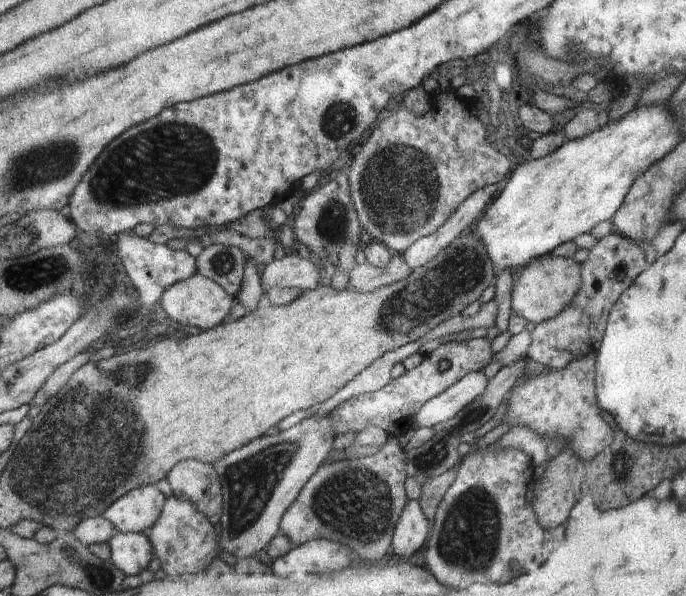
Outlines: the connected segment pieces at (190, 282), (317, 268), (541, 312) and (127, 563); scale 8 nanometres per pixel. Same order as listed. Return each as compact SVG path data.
M197 272L185 281L171 286L164 293L162 304L173 320L204 331L211 329L216 324L220 325L220 322L228 316L228 312L232 308L232 295L228 296L228 293L217 281L212 282L210 277L202 276Z
M288 251L280 259L263 266L260 274L261 287L265 290L278 286L307 291L320 284L322 265L316 258L308 260L294 251Z
M550 255L534 259L526 268L516 272L512 287L512 310L528 322L546 322L558 316L573 302L581 290L581 264L572 257L555 257Z
M120 532L109 543L113 550L113 561L127 575L139 575L144 570L148 570L152 558L157 556L157 550L148 532Z

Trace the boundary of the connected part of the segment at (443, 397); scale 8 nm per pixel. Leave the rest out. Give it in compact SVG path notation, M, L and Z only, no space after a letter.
M482 371L470 372L448 390L430 399L414 416L413 429L444 424L456 416L462 408L466 408L471 402L474 402L480 394L484 394L488 381Z

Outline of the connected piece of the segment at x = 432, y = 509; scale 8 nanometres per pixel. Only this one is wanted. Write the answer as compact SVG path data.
M457 467L448 472L444 472L440 476L428 478L424 483L421 483L422 494L417 501L430 526L433 524L438 505L442 502L446 490L456 480L456 474L458 474Z

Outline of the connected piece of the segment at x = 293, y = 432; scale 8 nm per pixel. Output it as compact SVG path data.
M314 411L291 428L266 432L213 464L222 487L222 530L219 539L223 552L236 558L257 557L276 536L281 528L281 519L304 490L305 484L332 453L336 437L337 429L330 413L319 418Z

